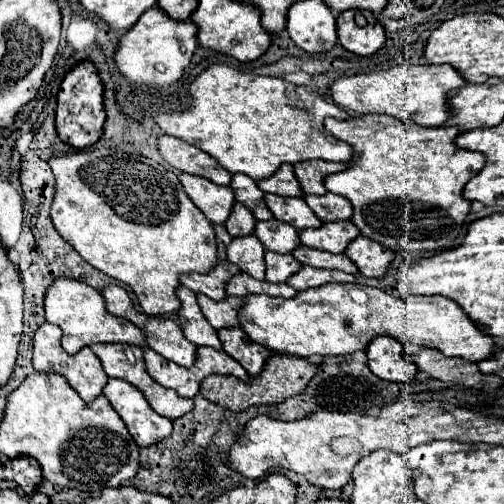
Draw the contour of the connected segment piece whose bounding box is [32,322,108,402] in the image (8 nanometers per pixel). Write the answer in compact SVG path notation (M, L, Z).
M44 322L36 332L34 332L34 356L32 356L32 366L34 370L38 372L56 372L56 374L62 374L66 376L68 384L80 394L80 398L84 402L92 402L98 394L102 394L102 388L106 386L106 372L102 370L102 364L100 360L96 358L96 354L86 346L82 348L78 354L70 356L64 352L64 348L60 346L60 338L62 338L62 330L54 324L48 324Z

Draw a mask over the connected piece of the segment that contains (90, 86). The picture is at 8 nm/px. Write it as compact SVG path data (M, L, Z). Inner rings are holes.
M90 60L78 62L62 80L56 106L56 130L62 142L84 150L90 148L102 136L102 124L106 120L104 112L104 84L98 76L96 66Z

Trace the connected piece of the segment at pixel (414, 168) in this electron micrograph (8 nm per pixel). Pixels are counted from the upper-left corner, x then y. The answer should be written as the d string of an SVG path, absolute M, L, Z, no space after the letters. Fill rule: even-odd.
M366 114L360 118L336 120L326 118L324 128L352 146L354 154L348 162L348 168L330 174L324 180L326 190L340 194L352 202L354 214L352 222L360 228L366 238L372 238L392 252L398 250L426 250L426 252L442 252L450 248L450 244L462 232L462 224L470 212L470 202L462 196L462 190L468 180L472 180L484 168L484 156L478 152L462 150L454 144L454 138L460 130L454 128L424 128L418 124L404 124L392 116Z

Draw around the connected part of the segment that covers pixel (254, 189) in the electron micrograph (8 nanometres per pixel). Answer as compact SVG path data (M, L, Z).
M234 174L230 188L232 188L236 200L252 210L256 220L270 220L272 218L272 212L266 208L266 202L264 202L264 192L256 186L256 182L250 176Z

